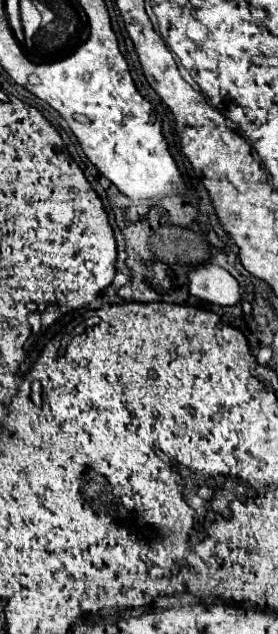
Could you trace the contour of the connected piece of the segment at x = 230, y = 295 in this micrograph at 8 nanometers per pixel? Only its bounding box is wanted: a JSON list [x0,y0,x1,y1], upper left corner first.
[188,263,240,307]

